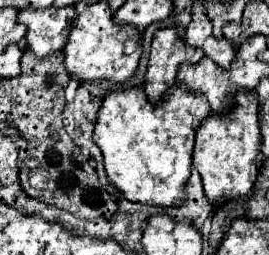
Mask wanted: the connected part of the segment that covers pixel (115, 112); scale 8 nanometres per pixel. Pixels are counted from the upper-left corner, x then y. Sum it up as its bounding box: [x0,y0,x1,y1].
[95,83,211,207]

